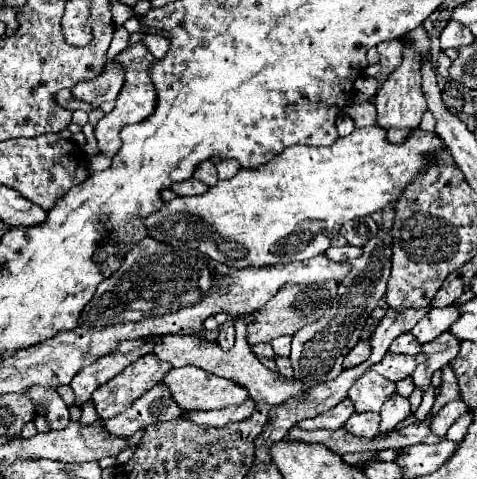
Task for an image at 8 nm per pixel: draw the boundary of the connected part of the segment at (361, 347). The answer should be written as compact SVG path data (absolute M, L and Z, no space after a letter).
M360 339L360 341L356 343L356 347L344 357L344 367L346 367L346 369L348 369L348 367L356 367L356 365L360 365L362 361L366 361L368 355L370 355L370 339Z

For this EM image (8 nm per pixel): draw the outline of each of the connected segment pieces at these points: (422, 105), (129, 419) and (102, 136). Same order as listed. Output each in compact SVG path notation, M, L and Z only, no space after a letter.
M424 25L416 27L414 31L408 31L408 35L402 37L402 63L400 67L396 67L388 79L384 81L384 85L380 87L380 91L374 97L374 105L378 111L378 121L376 125L388 129L388 141L392 143L400 143L406 139L406 135L416 129L420 125L422 113L426 111L426 99L422 93L422 71L420 65L424 59L430 59L430 37L424 29Z
M158 383L150 391L146 391L140 399L136 399L136 403L130 409L126 409L124 413L104 421L104 427L110 433L132 437L136 431L146 429L148 425L180 419L182 413L184 411L172 399L168 385Z
M142 41L140 43L134 43L134 45L126 47L124 51L120 51L116 55L116 61L124 69L124 85L122 85L122 89L118 93L116 107L108 115L104 115L98 121L98 125L94 127L94 135L98 139L98 149L106 157L114 157L114 153L118 151L118 147L120 147L120 137L118 137L120 129L124 125L144 121L154 111L154 105L156 105L156 91L152 87L152 81L148 79L148 65L154 61L154 57L148 51L148 47Z

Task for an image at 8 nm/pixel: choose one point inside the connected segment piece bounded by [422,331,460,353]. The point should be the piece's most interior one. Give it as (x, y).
(446, 340)

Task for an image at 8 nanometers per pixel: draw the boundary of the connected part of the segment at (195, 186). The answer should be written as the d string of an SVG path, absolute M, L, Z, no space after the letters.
M188 179L184 183L176 183L172 185L172 189L180 195L180 197L186 197L186 195L204 195L208 191L208 185L200 183L198 179Z

